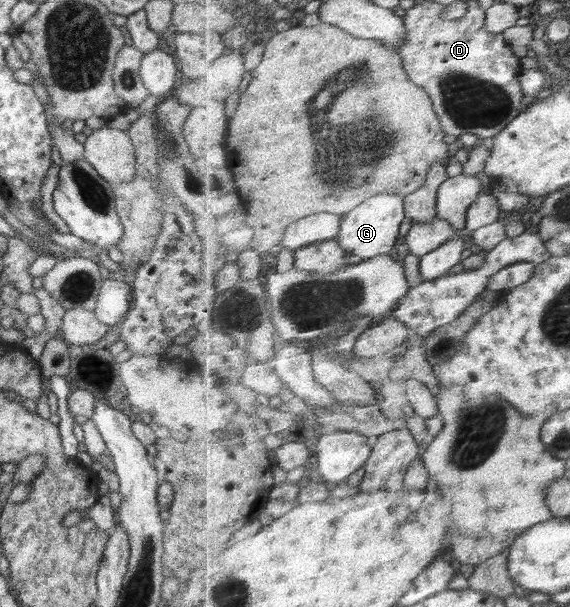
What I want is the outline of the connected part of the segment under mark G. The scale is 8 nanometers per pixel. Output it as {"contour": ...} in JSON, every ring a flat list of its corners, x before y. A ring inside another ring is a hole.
{"contour":[[382,192,345,215,342,231,337,240,346,251,352,251,352,255,360,256,363,261,380,255,390,255,401,240,401,229,407,216,407,202,404,196]]}

